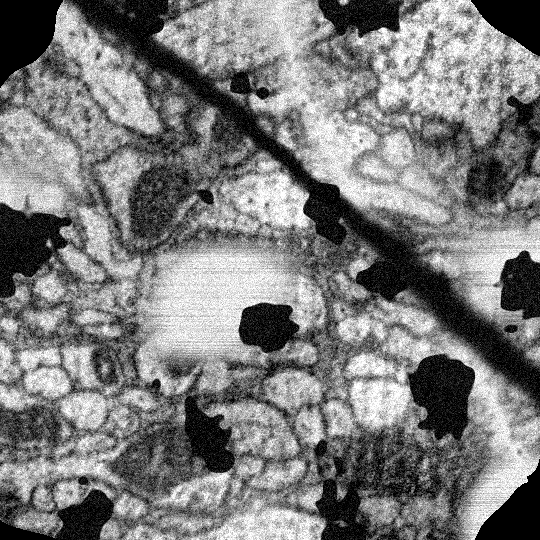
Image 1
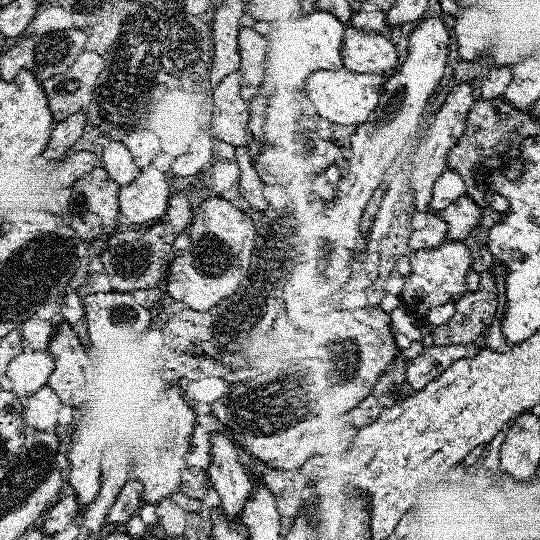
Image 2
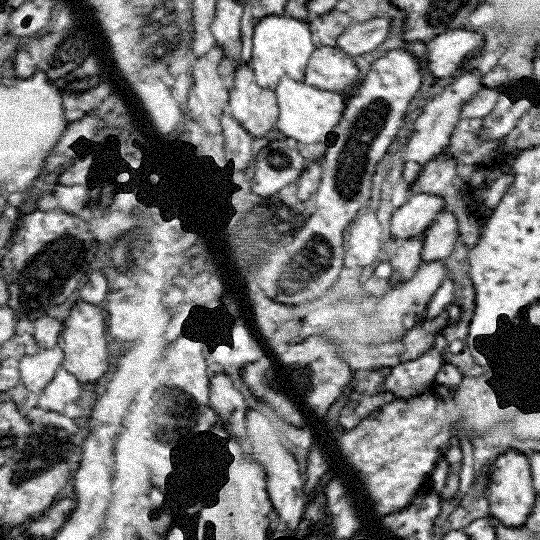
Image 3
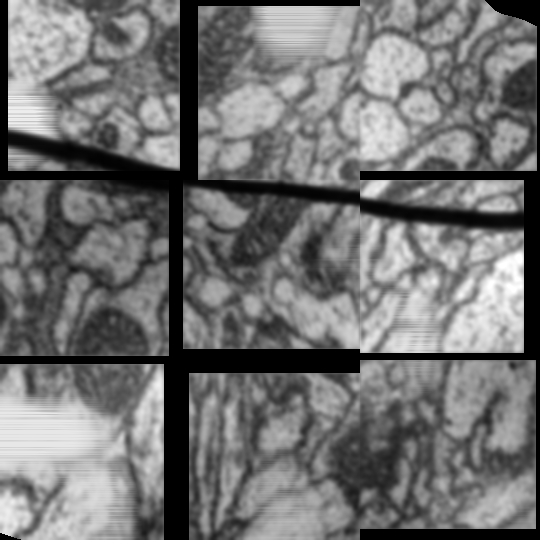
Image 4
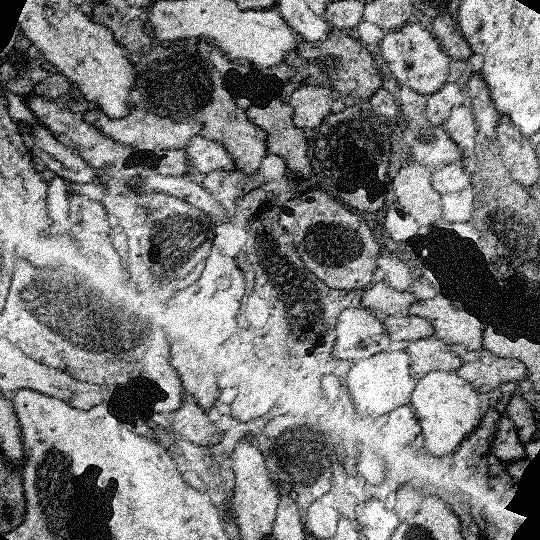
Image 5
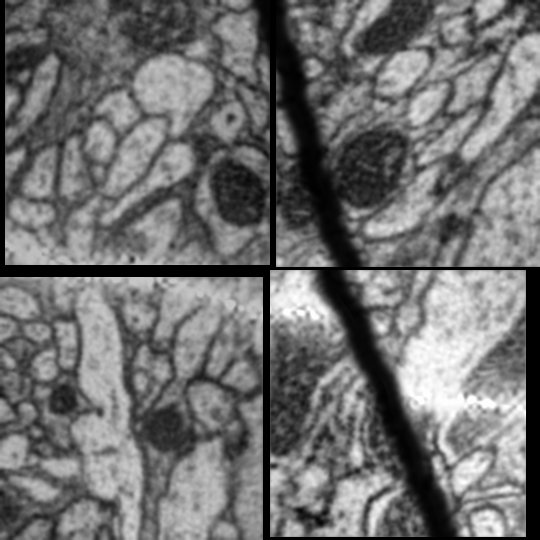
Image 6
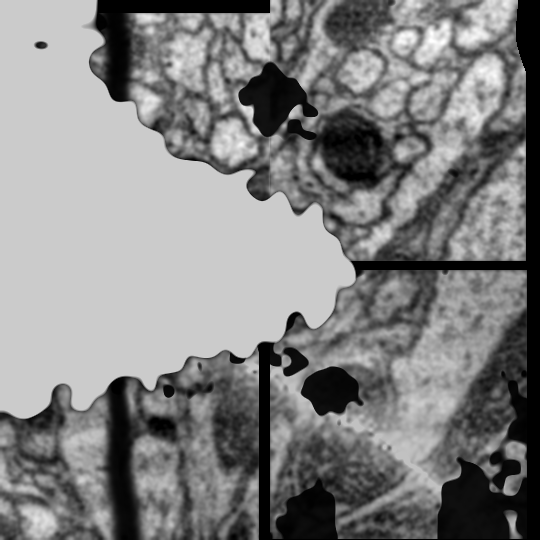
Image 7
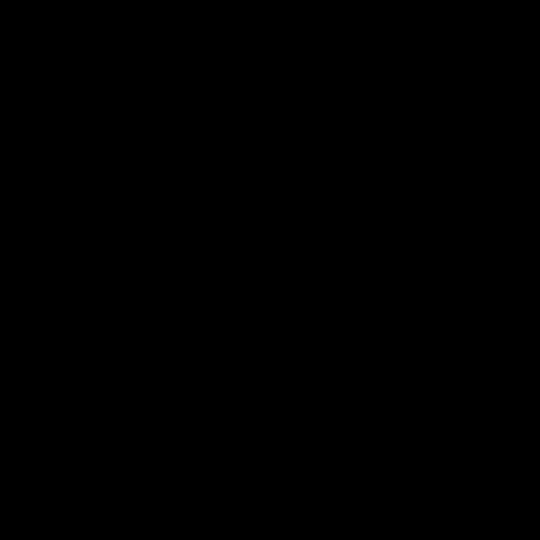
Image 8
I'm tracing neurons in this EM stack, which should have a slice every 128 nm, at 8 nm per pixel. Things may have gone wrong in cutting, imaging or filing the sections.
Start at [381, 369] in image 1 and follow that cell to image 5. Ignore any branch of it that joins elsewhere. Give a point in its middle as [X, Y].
[401, 227]

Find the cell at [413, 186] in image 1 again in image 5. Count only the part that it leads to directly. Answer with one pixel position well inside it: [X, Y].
[254, 396]

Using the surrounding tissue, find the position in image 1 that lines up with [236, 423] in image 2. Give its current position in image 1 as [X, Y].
[137, 212]

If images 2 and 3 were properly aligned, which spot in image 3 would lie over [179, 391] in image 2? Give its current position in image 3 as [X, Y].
[192, 358]

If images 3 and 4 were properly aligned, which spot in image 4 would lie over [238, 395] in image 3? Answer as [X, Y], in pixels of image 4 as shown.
[205, 391]

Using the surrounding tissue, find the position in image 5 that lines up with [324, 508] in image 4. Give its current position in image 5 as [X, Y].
[57, 273]

